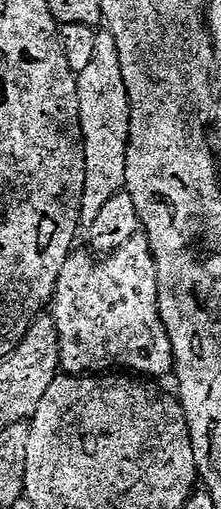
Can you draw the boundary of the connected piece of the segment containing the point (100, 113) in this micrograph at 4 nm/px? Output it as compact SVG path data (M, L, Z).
M104 28L97 30L95 56L91 56L87 68L77 76L79 96L79 124L81 143L85 157L83 196L81 197L81 222L95 220L99 207L116 190L125 184L125 145L129 139L129 101L123 88L123 76L119 68L119 56L111 32Z

